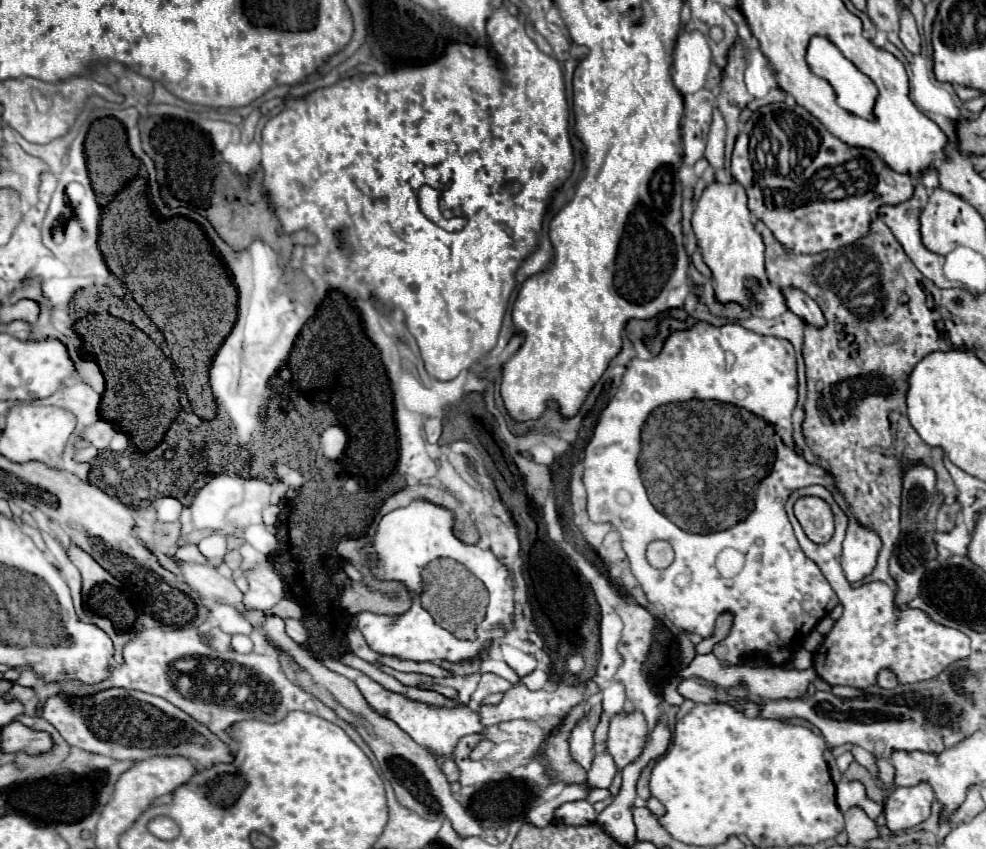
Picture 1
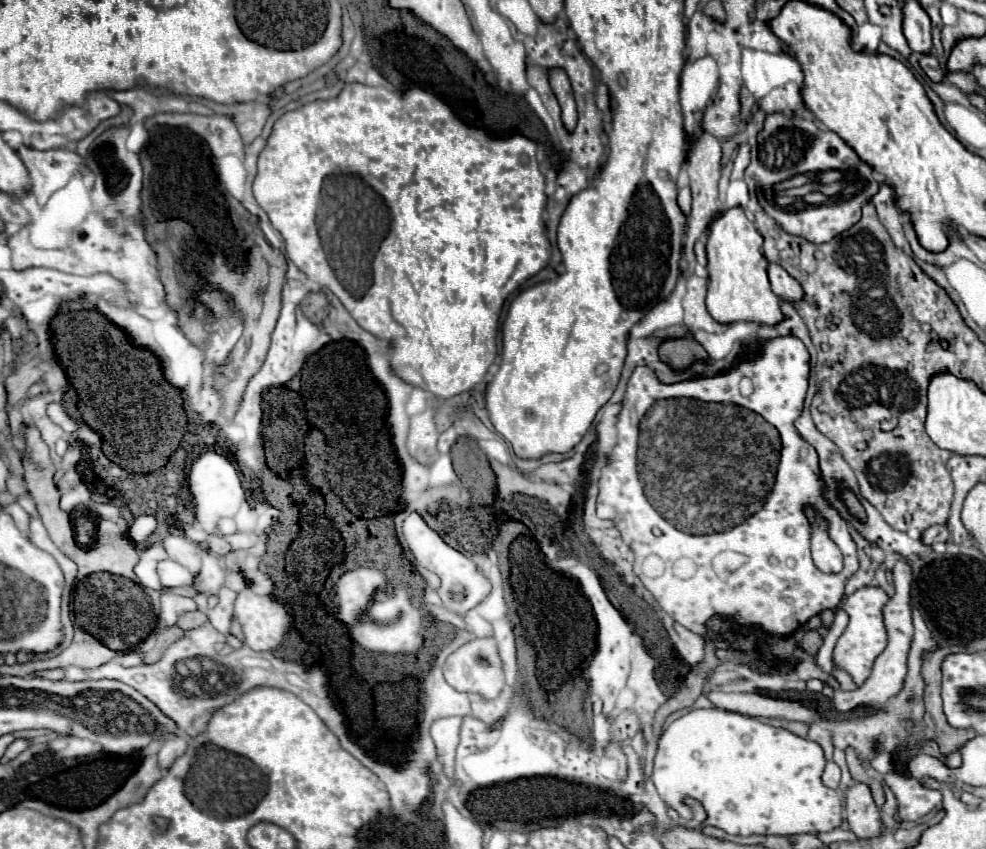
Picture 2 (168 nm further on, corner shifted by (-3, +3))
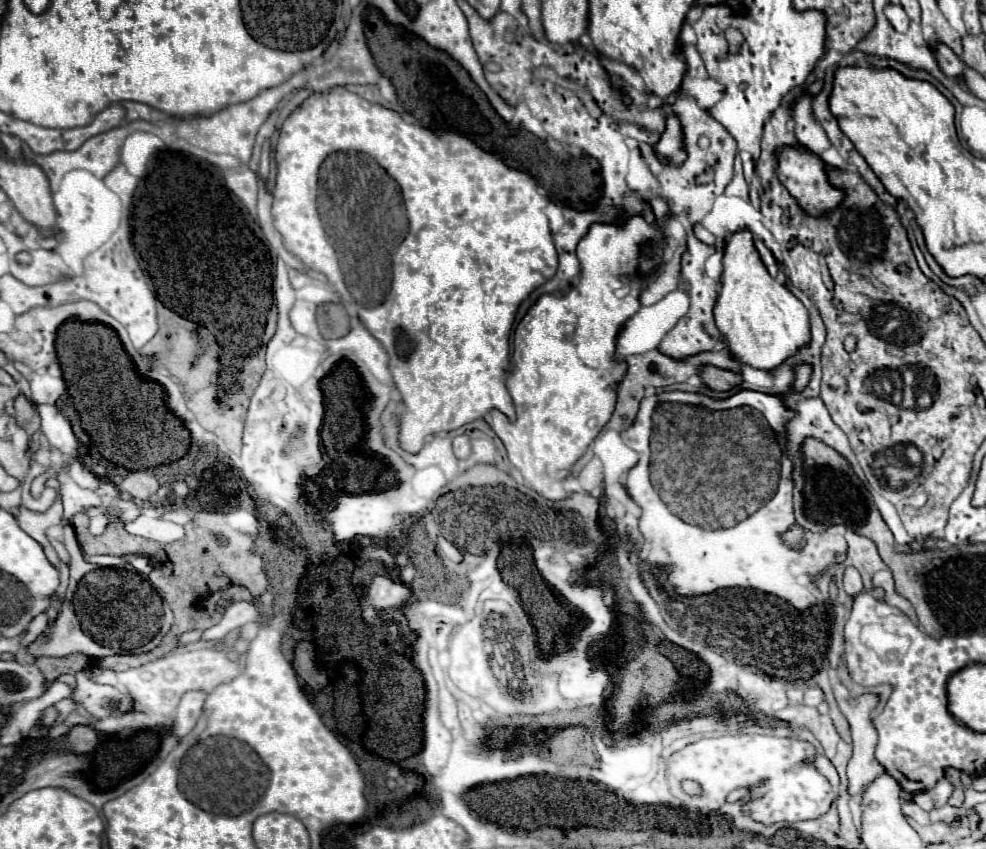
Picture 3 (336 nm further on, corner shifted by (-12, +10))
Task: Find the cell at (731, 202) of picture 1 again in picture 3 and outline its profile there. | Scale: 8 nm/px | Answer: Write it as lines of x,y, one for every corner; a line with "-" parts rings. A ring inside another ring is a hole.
748,229
726,237
722,263
722,287
714,307
716,325
736,359
770,371
810,341
808,311
784,285
770,277
754,245
754,235

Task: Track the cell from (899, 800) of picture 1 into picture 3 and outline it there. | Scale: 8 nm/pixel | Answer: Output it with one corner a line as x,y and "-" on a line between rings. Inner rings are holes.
940,779
932,789
928,789
928,793
934,801
934,807
942,807
948,803
948,799
952,795
952,785
946,779

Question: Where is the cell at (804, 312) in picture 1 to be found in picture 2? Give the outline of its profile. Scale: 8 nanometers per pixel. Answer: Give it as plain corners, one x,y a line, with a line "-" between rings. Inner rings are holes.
769,264
767,266
767,276
769,276
769,282
771,282
771,290
779,298
787,298
791,302
803,298
803,290
801,290
799,282
795,282
795,278
791,278
781,266

